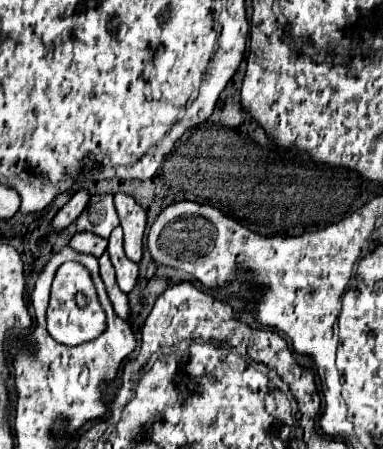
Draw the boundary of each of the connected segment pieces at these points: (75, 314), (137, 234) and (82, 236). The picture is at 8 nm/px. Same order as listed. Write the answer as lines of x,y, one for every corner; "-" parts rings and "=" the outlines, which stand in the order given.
77,262
62,264
52,283
50,307
48,307
48,331
58,341
68,346
80,345
96,339
106,329
106,315
98,303
96,289
92,285
90,273
=
126,193
114,195
114,205
120,217
120,225
124,227
124,251
132,261
140,261
142,257
142,239
146,229
146,211
134,201
134,197
=
76,233
70,241
70,247
76,249
78,253
88,253
94,257
100,257
106,251
108,241
98,237
96,233

